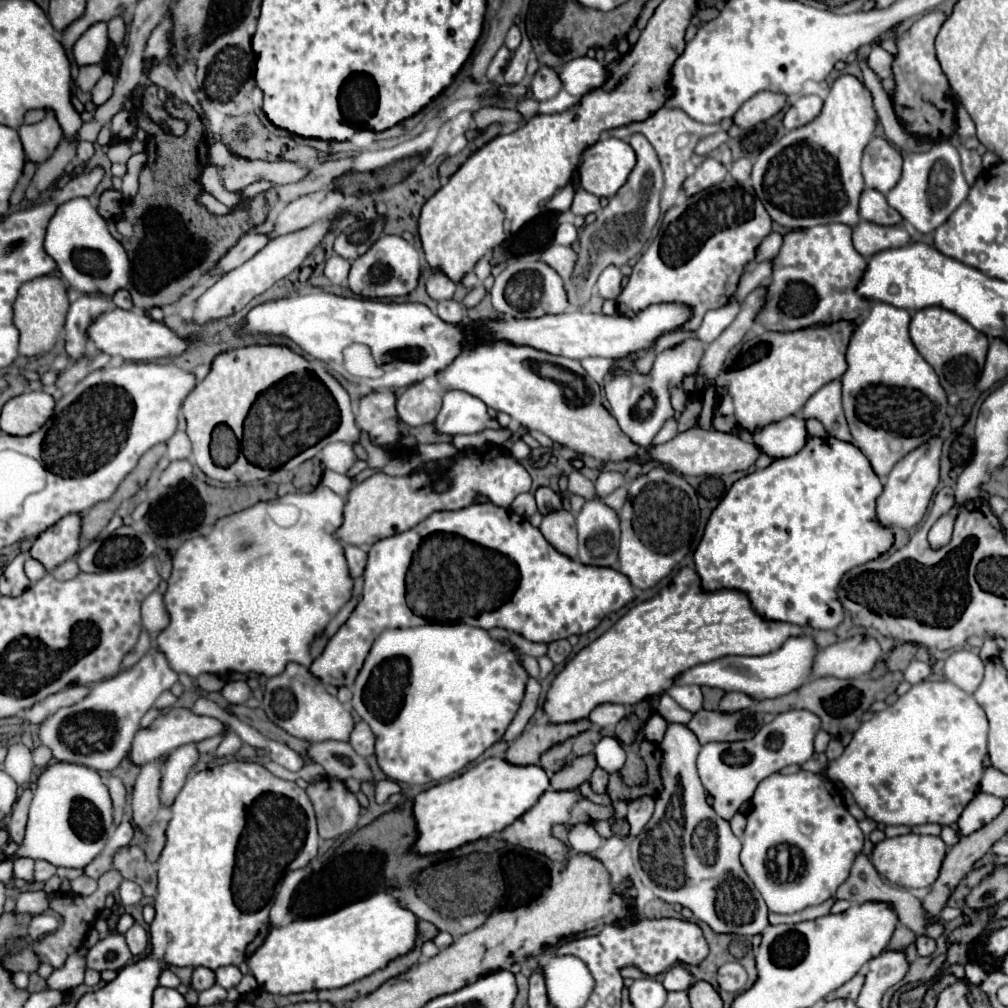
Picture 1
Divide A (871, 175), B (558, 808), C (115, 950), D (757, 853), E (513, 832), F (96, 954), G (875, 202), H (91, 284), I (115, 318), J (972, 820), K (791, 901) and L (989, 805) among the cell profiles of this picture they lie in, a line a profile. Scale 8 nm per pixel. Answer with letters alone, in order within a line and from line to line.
A
B E
C F
D K
G
H
I
J L

